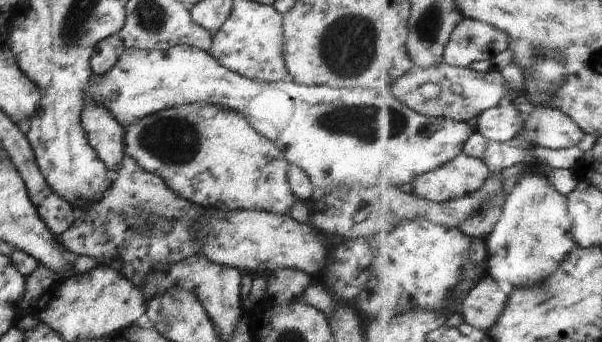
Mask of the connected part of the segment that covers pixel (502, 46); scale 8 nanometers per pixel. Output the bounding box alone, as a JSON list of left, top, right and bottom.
[446,18,511,68]

